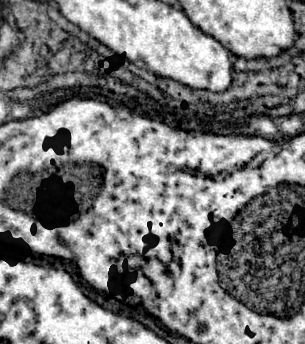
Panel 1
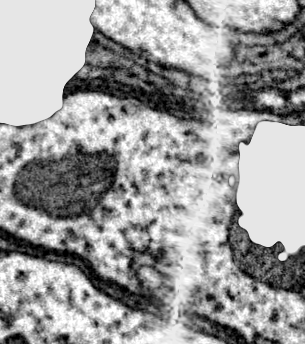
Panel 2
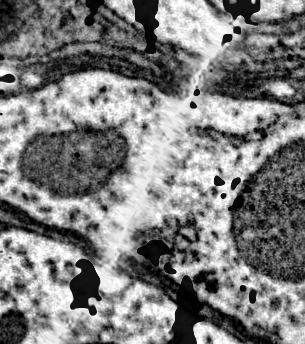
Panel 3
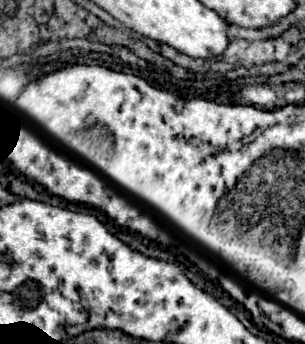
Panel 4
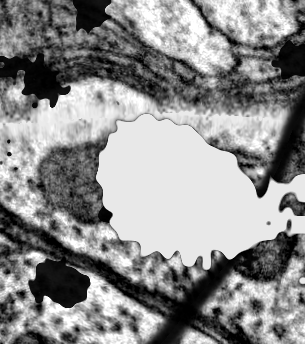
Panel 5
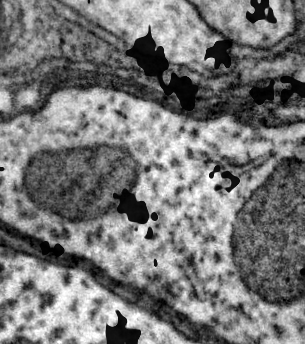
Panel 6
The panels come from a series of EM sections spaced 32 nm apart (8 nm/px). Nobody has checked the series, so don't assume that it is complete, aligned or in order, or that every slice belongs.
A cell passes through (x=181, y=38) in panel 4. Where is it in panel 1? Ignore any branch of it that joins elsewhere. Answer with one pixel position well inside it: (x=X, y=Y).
(x=154, y=36)

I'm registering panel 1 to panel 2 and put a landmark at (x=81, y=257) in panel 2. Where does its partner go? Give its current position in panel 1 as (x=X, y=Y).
(x=69, y=262)

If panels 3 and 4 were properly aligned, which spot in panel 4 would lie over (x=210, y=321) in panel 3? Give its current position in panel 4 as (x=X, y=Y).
(x=220, y=305)

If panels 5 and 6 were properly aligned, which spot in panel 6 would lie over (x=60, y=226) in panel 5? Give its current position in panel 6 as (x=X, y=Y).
(x=45, y=228)

